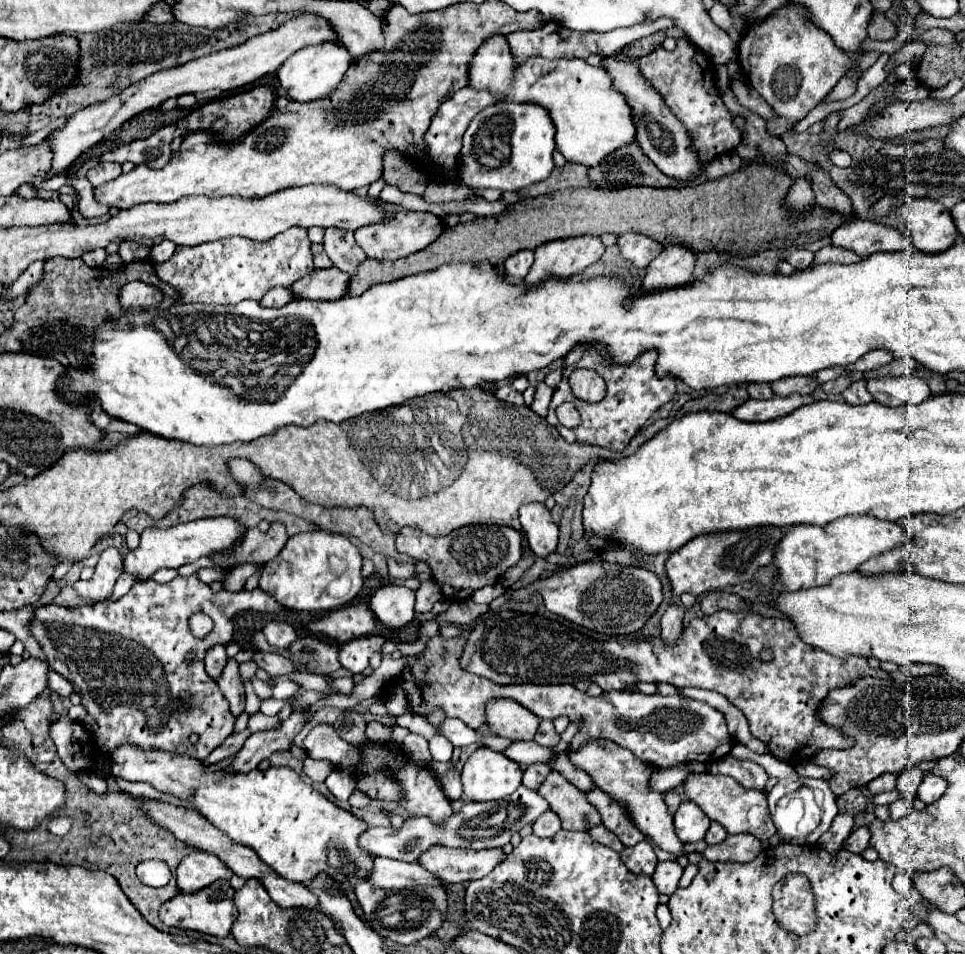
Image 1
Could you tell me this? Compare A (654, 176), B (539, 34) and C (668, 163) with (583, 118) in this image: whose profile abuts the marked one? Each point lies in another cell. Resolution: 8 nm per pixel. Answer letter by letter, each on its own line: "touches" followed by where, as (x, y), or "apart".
A: touches (611, 152)
B: touches (537, 55)
C: touches (621, 97)

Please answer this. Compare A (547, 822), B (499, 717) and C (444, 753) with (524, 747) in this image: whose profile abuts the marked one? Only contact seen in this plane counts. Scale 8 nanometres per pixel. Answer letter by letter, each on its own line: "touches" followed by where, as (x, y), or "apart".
A: apart
B: touches (523, 740)
C: apart

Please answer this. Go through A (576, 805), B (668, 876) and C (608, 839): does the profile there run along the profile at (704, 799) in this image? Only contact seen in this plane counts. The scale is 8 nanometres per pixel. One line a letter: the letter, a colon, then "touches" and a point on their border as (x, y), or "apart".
A: apart
B: apart
C: apart

